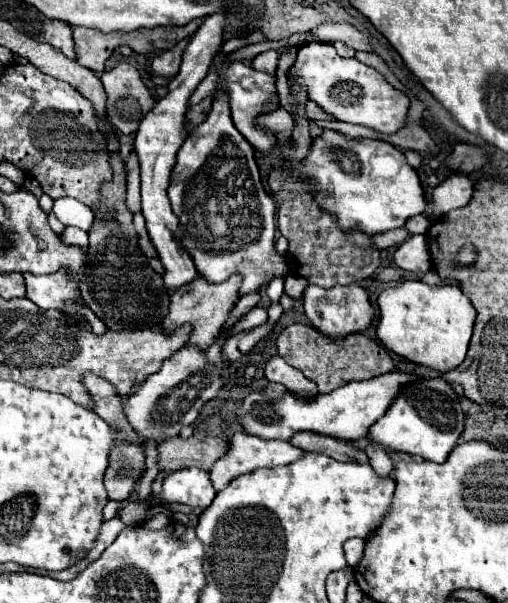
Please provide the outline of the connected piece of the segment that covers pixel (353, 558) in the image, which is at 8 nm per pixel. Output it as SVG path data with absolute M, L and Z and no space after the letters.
M349 539L345 543L345 559L351 567L355 567L361 561L363 555L363 539Z

